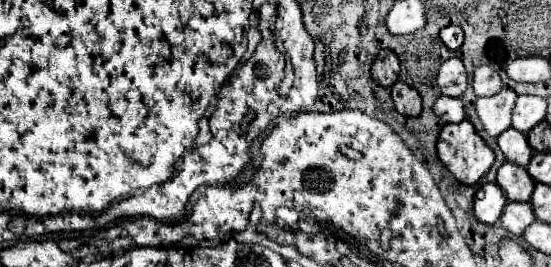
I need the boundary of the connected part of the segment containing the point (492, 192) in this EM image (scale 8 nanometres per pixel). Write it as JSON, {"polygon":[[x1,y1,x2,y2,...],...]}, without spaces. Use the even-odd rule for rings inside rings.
{"polygon":[[486,183,474,195,474,217,480,223,492,225,500,219,504,205,506,205,506,199,502,199,502,193,498,191,498,187,494,187,492,183]]}

